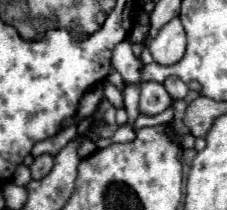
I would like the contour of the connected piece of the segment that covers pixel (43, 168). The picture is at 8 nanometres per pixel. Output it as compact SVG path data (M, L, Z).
M44 154L44 156L38 156L36 160L34 160L34 164L30 166L30 172L32 172L32 178L34 180L40 180L40 178L44 178L50 170L52 170L52 166L54 166L54 158L52 156L48 156L48 154Z

